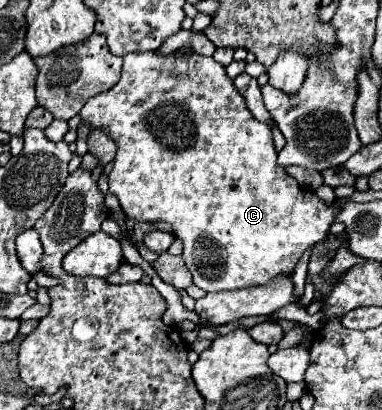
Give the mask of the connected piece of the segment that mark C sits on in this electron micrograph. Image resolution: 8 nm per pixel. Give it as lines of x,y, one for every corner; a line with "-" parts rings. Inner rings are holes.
127,53
123,57
123,69
121,79
117,85
113,85
109,91
95,95
85,103
85,107
79,113
81,123
89,123
91,129
101,129
105,135
117,145
117,155
113,159
113,169
109,173
109,191
119,199
125,215
133,221
149,221
149,223
169,223
173,227
173,237
183,243
183,261
187,269
193,275
193,283
205,291
225,291
225,289
239,289
249,285
263,285
269,283
273,277
281,273
291,273
299,261
299,257
305,253
305,249
311,243
323,241
323,237
329,233
329,227
339,213
339,207
331,207
323,203
319,197
305,197
299,183
287,175
285,169
279,169
275,157
275,143
271,135
271,127
263,121
257,121
247,105
241,93
237,93
237,87
233,85
233,79
225,73
225,67
217,63
213,57
205,57
199,53

